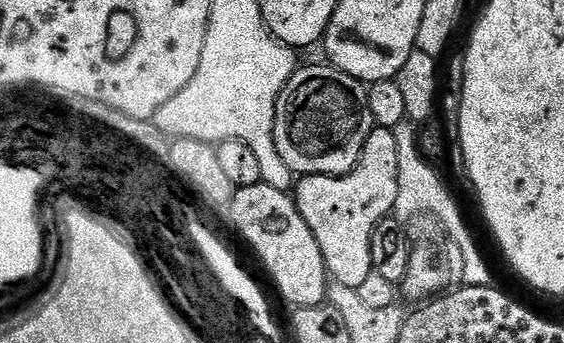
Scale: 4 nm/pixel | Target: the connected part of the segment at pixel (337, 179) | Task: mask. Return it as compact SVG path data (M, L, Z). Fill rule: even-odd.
M375 127L370 132L368 141L364 145L364 149L360 153L360 161L354 168L347 173L347 175L304 175L297 180L296 186L292 191L292 198L298 204L299 213L304 217L304 221L308 223L308 227L319 242L323 259L326 262L326 269L329 272L329 278L333 281L339 282L345 287L357 288L364 282L370 274L374 271L372 265L372 233L376 229L376 225L380 225L382 219L387 218L393 212L396 205L396 197L398 196L398 158L396 157L396 137L393 130L388 127Z

